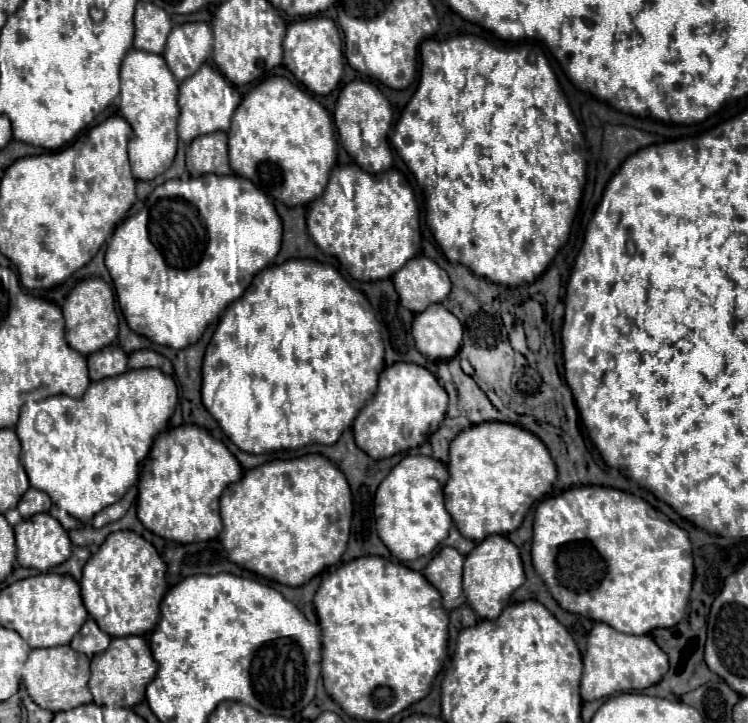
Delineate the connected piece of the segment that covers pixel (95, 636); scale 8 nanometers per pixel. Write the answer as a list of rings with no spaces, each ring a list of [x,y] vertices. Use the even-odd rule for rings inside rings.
[[[90,618],[86,620],[86,624],[80,628],[80,632],[74,636],[74,640],[70,642],[70,646],[76,650],[76,652],[82,652],[86,654],[88,658],[92,658],[94,654],[100,654],[108,648],[110,644],[110,636],[106,632],[102,632],[98,628],[98,624]]]

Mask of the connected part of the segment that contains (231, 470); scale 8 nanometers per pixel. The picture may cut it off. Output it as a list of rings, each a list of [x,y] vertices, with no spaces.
[[[178,426],[162,432],[144,464],[138,484],[138,518],[146,530],[180,544],[214,540],[222,530],[218,502],[228,484],[242,478],[230,450],[200,426]]]

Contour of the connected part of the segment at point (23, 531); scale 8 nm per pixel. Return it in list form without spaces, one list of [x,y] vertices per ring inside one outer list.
[[[36,514],[16,528],[16,558],[24,568],[46,572],[70,558],[68,532],[50,514]]]

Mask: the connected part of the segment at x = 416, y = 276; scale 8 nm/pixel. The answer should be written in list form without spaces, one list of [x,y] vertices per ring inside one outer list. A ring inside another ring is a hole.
[[[426,256],[408,260],[392,280],[400,304],[414,314],[424,312],[434,302],[442,302],[450,294],[452,286],[448,274]]]

